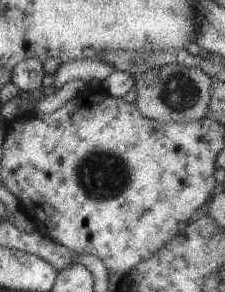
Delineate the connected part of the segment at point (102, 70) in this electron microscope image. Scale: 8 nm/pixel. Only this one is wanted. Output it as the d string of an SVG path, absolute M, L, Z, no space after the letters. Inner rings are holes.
M95 58L80 59L80 61L68 61L58 67L54 74L54 81L57 88L66 85L67 81L83 79L86 83L91 79L105 80L114 73L114 67L108 63L101 62Z

